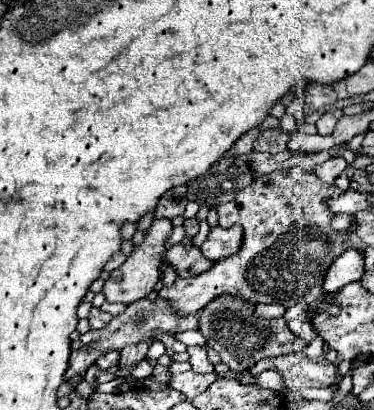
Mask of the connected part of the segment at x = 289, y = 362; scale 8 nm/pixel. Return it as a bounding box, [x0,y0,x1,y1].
[250,353,338,389]

